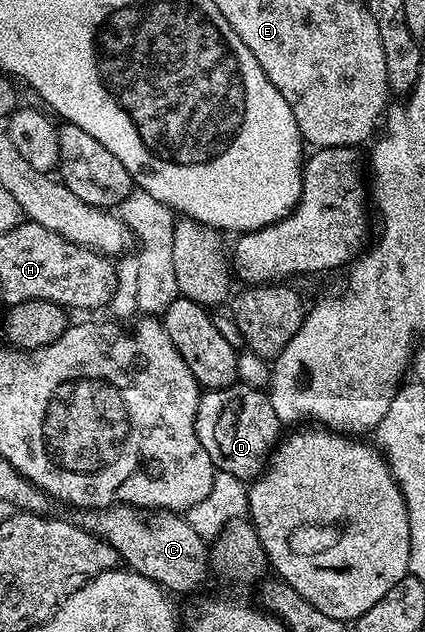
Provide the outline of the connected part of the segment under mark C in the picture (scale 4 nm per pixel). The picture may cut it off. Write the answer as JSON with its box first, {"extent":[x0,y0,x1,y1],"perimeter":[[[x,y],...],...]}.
{"extent":[76,506,211,593],"perimeter":[[[110,506],[96,510],[81,510],[76,513],[76,523],[82,530],[105,540],[119,554],[124,565],[140,576],[151,578],[159,587],[164,588],[166,593],[193,592],[209,576],[209,564],[211,568],[210,545],[200,537],[188,524],[186,517],[181,514],[153,514],[148,520],[148,515],[142,514],[132,506]]]}

